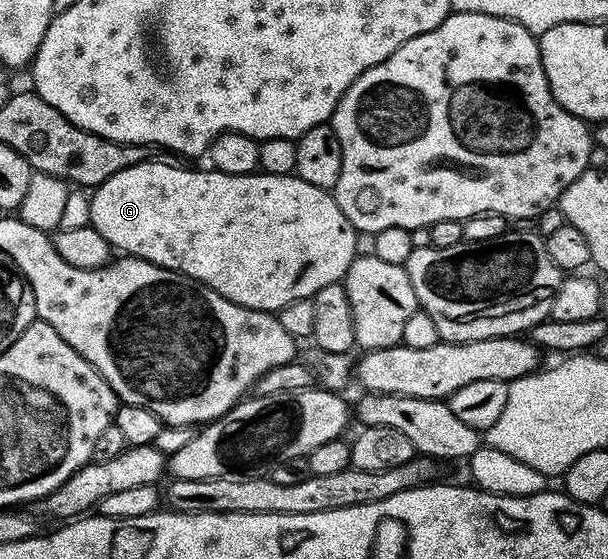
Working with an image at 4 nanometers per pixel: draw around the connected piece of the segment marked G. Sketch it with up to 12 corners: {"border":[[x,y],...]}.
{"border":[[142,162],[94,187],[116,251],[278,312],[354,226],[295,174]]}

